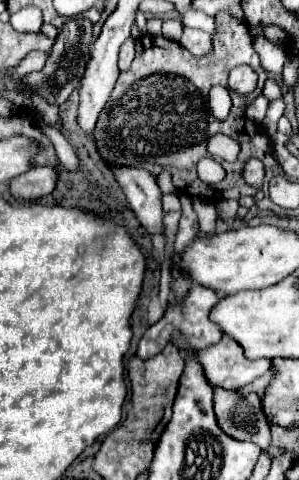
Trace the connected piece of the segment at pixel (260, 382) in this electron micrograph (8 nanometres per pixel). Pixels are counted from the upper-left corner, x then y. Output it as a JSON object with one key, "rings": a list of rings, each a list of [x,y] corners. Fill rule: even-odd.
{"rings":[[[270,370],[270,372],[266,372],[264,376],[256,378],[252,384],[248,384],[248,386],[240,388],[240,392],[242,392],[242,394],[250,394],[250,392],[256,392],[256,394],[260,396],[260,394],[264,394],[264,392],[266,392],[270,378],[274,378],[274,370]]]}

